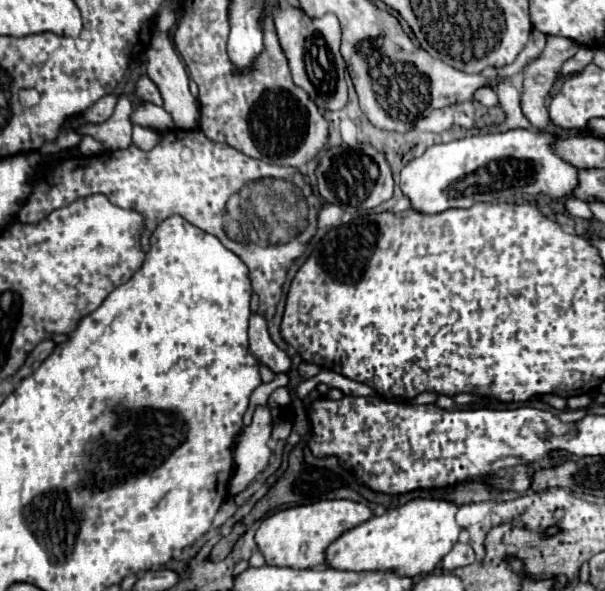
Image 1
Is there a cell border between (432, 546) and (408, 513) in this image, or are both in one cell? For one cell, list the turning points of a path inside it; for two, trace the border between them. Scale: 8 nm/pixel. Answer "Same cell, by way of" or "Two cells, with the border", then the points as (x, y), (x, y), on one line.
Same cell, by way of (431, 547)

